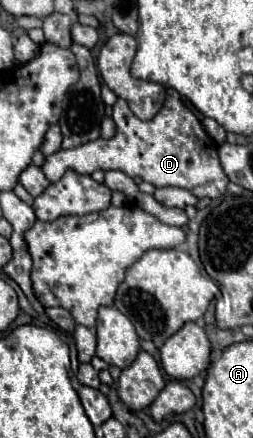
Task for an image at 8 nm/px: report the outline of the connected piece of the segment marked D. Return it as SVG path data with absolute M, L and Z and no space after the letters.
M167 89L163 109L149 121L137 119L123 99L113 105L113 121L117 133L113 139L97 139L75 149L61 149L47 157L41 169L49 181L55 183L73 169L79 175L91 175L93 171L123 171L129 177L141 177L155 187L183 187L197 199L221 197L229 183L217 155L215 141L205 133L195 113L183 105L181 95L175 89Z

